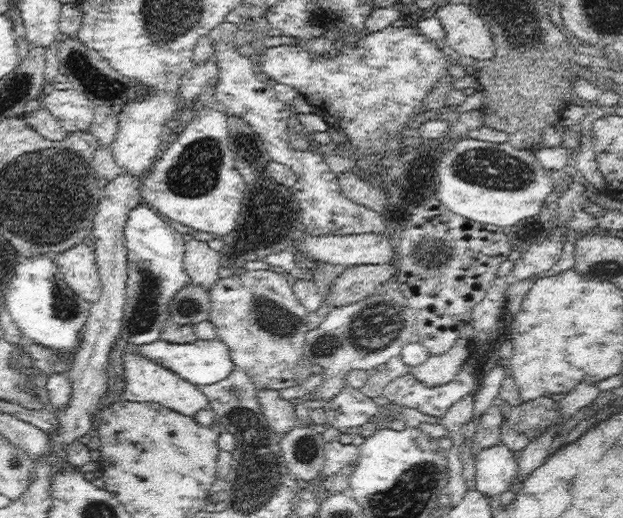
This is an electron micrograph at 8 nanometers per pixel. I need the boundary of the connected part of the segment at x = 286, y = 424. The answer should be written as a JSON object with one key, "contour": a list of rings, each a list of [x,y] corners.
{"contour":[[[260,388],[257,390],[258,402],[266,421],[278,436],[284,436],[297,427],[297,415],[289,400],[280,397],[278,390]]]}

